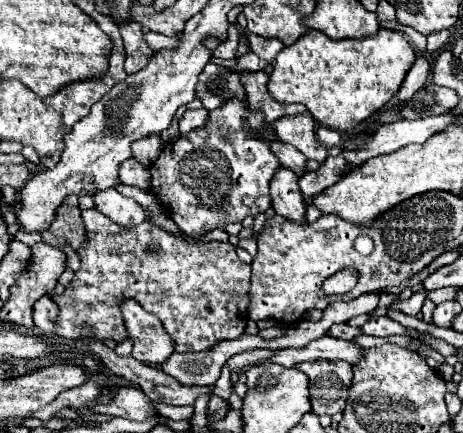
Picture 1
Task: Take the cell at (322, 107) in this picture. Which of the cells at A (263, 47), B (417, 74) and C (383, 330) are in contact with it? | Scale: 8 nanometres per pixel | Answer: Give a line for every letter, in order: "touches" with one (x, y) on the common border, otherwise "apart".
A: touches (278, 54)
B: touches (405, 75)
C: apart

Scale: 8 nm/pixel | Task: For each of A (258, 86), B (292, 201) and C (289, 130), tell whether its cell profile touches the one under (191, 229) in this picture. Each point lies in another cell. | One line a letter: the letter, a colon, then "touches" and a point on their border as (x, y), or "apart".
A: touches (258, 111)
B: touches (269, 186)
C: touches (275, 131)

